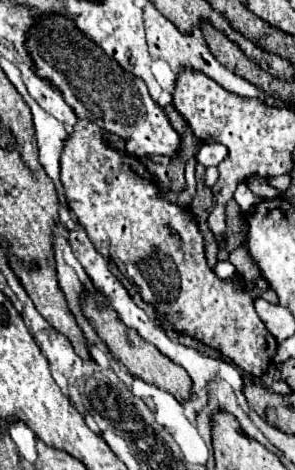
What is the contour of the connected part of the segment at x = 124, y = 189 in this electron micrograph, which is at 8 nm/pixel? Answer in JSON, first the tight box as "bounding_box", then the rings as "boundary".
{"bounding_box":[61,119,277,377],"boundary":[[[77,119],[73,135],[67,137],[65,149],[61,153],[61,183],[65,187],[69,209],[85,227],[97,251],[111,259],[121,269],[121,273],[139,287],[141,297],[161,313],[167,325],[171,325],[175,331],[187,333],[203,341],[209,347],[215,347],[217,351],[221,351],[221,355],[229,357],[237,367],[241,367],[245,373],[251,373],[253,377],[261,377],[267,371],[277,353],[277,341],[267,331],[253,305],[255,299],[259,299],[261,293],[269,289],[267,279],[259,275],[255,281],[245,281],[249,287],[247,291],[239,289],[239,279],[219,279],[215,271],[207,265],[203,235],[195,223],[193,211],[189,207],[167,201],[161,195],[161,191],[167,189],[155,183],[149,169],[137,157],[119,153],[117,149],[109,147],[103,141],[103,131],[95,123],[87,119]]]}

